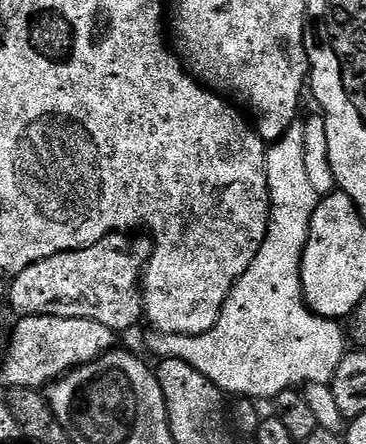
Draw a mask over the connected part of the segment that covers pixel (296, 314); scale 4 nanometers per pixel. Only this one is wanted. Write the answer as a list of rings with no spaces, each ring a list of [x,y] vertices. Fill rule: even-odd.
[[[300,121],[293,122],[285,135],[265,151],[265,171],[271,203],[269,231],[255,260],[247,268],[244,276],[233,285],[233,291],[223,304],[223,312],[215,328],[206,334],[195,336],[157,332],[149,342],[158,359],[183,360],[191,364],[191,368],[203,372],[203,376],[207,376],[207,380],[211,380],[211,384],[215,384],[226,395],[238,394],[236,397],[241,400],[272,400],[279,396],[279,392],[301,388],[306,384],[328,386],[347,353],[347,334],[342,323],[331,318],[321,318],[313,313],[306,306],[304,288],[301,286],[299,244],[305,244],[308,240],[312,216],[319,201],[319,195],[315,188],[311,188],[311,179],[307,177],[307,163],[303,161],[304,135],[304,125]]]

